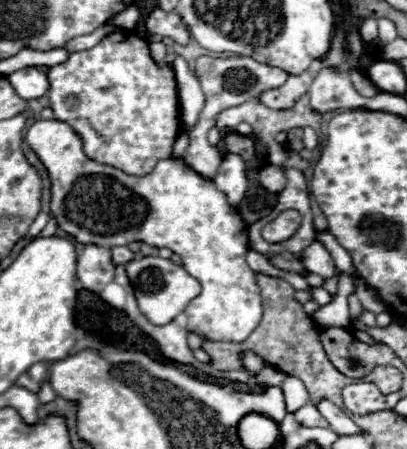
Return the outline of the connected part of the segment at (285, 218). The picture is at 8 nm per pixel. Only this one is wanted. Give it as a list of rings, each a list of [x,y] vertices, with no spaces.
[[[294,209],[290,211],[284,211],[280,213],[272,223],[268,223],[264,229],[262,229],[262,237],[268,241],[268,243],[282,243],[282,241],[288,241],[300,227],[300,213],[296,213]]]

